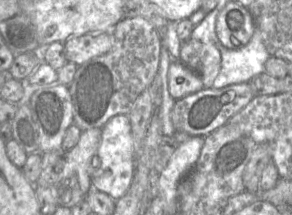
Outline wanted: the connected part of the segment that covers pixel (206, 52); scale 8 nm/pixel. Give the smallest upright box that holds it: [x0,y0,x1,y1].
[179,39,221,88]

